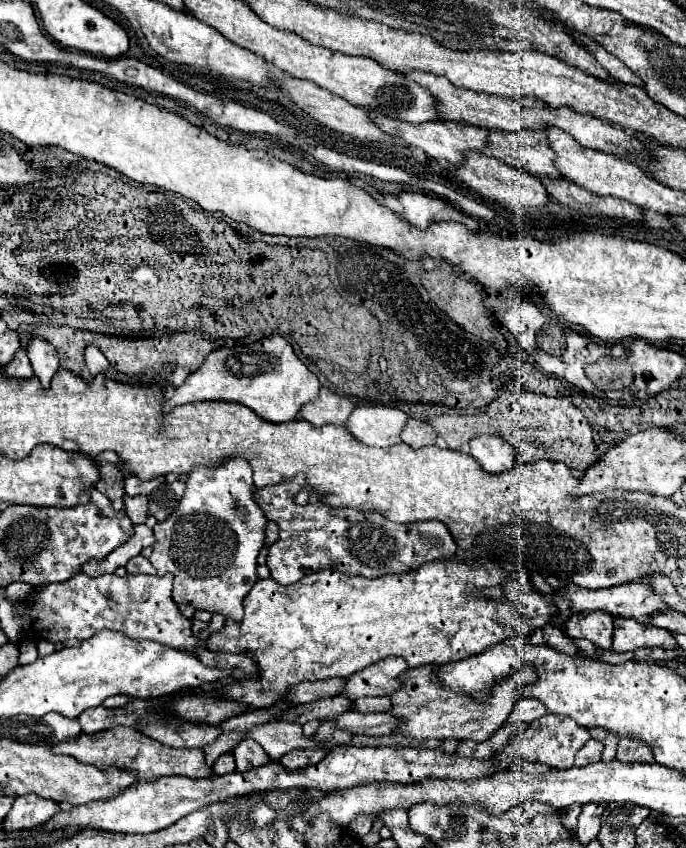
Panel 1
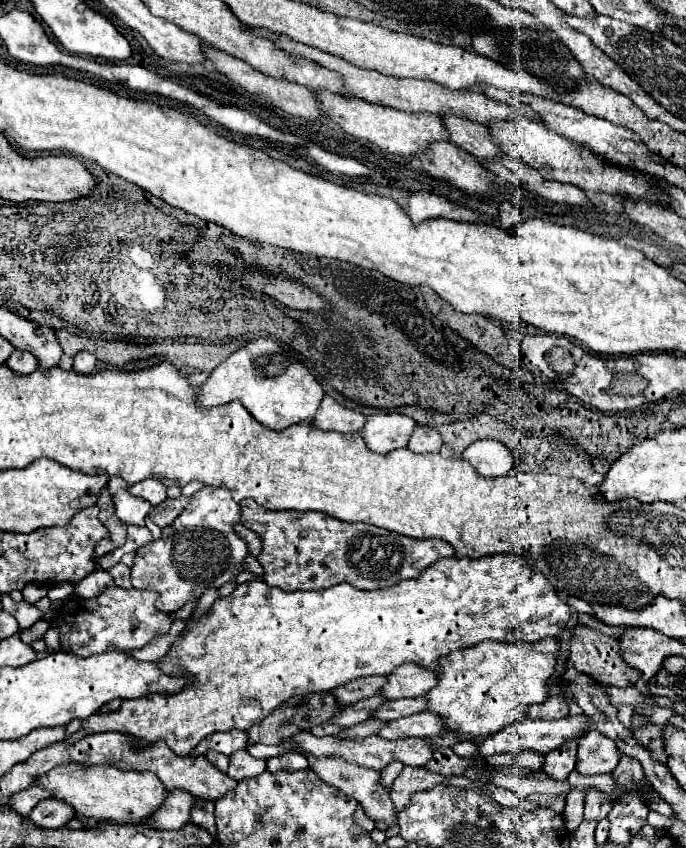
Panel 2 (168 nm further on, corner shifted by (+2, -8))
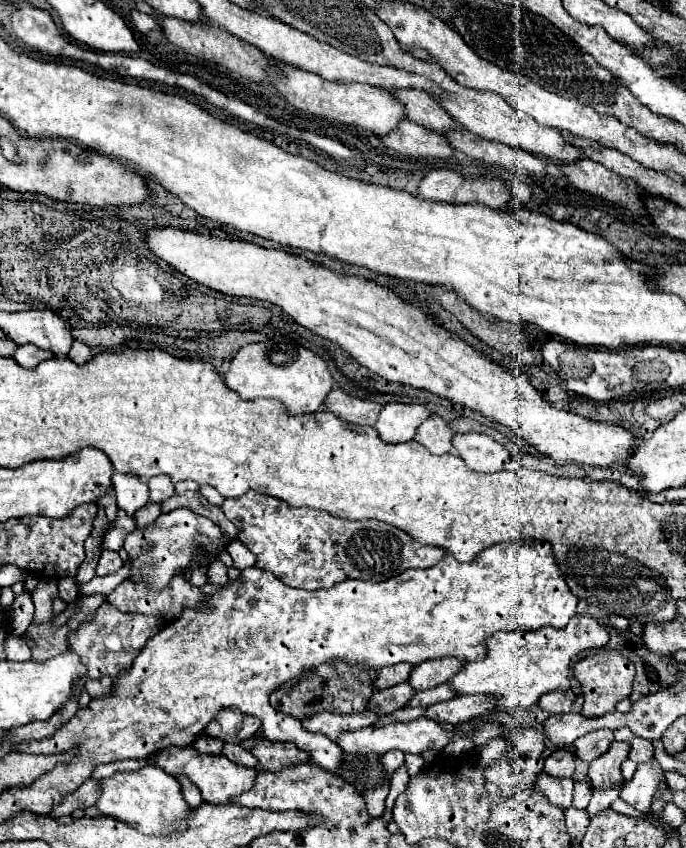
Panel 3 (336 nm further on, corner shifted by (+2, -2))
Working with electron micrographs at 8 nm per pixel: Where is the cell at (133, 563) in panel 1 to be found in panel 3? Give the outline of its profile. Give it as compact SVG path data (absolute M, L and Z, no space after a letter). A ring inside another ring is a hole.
M101 547L101 557L99 557L99 563L97 563L97 575L99 577L115 573L117 569L121 569L121 565L123 565L123 559L119 557L117 551L109 551L109 549Z

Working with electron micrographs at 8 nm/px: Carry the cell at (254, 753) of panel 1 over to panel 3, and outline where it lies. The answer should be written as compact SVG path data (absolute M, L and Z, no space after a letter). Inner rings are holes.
M225 743L223 745L223 755L243 767L257 767L257 759L251 755L251 751L243 749L239 743Z

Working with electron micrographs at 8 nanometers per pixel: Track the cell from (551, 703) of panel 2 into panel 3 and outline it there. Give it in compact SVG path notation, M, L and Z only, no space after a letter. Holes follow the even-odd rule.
M549 691L547 695L543 695L543 699L539 699L539 707L551 713L567 713L571 711L573 701L575 701L573 691Z

